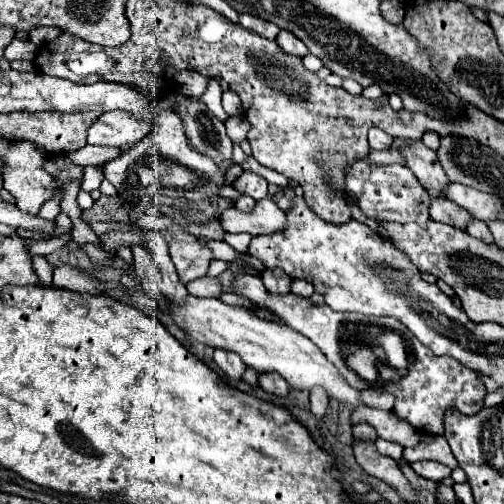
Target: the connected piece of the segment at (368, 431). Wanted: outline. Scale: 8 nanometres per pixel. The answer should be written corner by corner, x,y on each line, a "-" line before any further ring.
357,423
357,425
353,425
353,437
355,439
367,439
367,441
377,441
377,431
375,431
375,427
373,425
369,425
369,423

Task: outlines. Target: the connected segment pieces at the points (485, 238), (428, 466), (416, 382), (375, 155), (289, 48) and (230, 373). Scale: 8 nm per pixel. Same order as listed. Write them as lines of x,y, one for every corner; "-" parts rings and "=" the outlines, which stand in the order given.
473,221
473,223
467,227
467,233
473,235
473,237
477,237
477,239
481,239
483,243
493,243
493,235
491,235
487,223
483,223
483,221
=
417,461
417,463
411,463
411,467
417,475
421,475
429,481
435,481
435,483
439,483
441,479
451,475
451,469
443,463
437,463
437,461
=
413,343
411,349
413,349
413,363
411,363
407,375
401,377
399,383
391,383
389,387
376,388
395,395
393,413
399,419
421,429
421,433
425,433
425,435
441,435
443,433
443,413
447,407
451,407
451,405
461,407
461,409
465,409
465,415
473,415
483,409
483,399
485,399
487,391
485,391
483,379
475,371
461,367
461,363
457,363
455,359
433,355
433,351
429,351
429,347
425,347
425,345
421,347
419,343
417,345
=
389,149
389,151
371,151
369,159
373,159
373,163
403,163
405,165
405,157
401,155
399,149
=
279,31
279,35
277,35
277,45
285,51
285,53
289,53
289,55
297,55
297,57
305,57
309,51
307,51
307,47
291,33
291,31
=
215,349
213,353
213,359
215,363
219,365
219,369
231,379
231,381
239,381
243,371
245,371
245,363
241,361
239,355
231,353
231,351
221,351
221,349

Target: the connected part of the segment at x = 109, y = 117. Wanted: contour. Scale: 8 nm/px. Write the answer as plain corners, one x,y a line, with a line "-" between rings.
109,111
103,113
93,127
89,127
87,143
91,145
107,145
117,147
121,151
131,149
137,141
141,141
149,133
149,123
127,113
127,111

